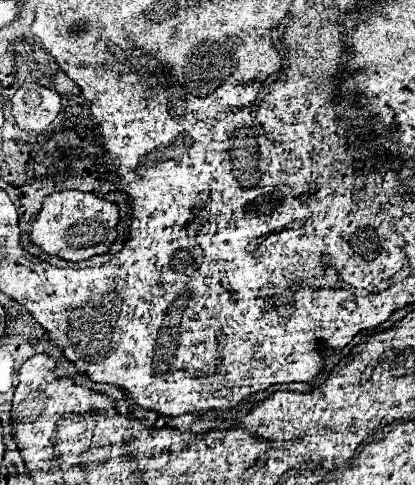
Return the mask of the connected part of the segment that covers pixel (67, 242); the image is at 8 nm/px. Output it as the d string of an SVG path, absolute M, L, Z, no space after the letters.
M67 190L51 194L43 200L37 220L31 226L29 238L47 254L79 262L95 254L107 254L117 240L117 224L119 224L119 208L115 202L109 202L107 198L91 192Z

